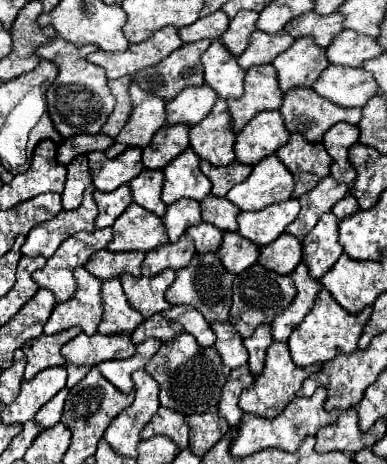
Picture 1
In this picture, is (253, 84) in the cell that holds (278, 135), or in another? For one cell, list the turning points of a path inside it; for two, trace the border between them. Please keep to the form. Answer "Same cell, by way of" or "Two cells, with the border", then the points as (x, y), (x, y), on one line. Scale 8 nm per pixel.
Two cells, with the border (237, 133), (240, 133), (257, 115), (259, 115), (259, 113), (268, 110), (280, 109)

